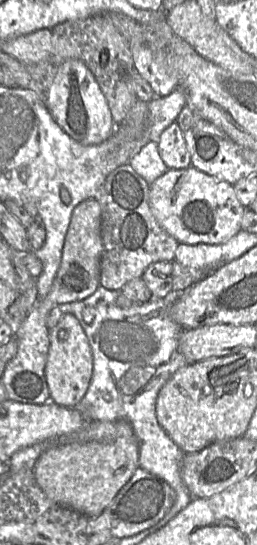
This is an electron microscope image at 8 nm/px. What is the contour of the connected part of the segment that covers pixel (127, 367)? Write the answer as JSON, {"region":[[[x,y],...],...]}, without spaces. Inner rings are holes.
{"region":[[[101,285],[89,297],[58,305],[63,312],[72,313],[82,325],[93,355],[93,372],[89,387],[76,407],[88,421],[128,421],[139,441],[139,464],[148,472],[164,479],[176,492],[187,491],[189,503],[193,499],[181,477],[184,452],[159,424],[156,415],[158,393],[164,384],[180,368],[188,364],[178,350],[179,336],[183,328],[169,315],[170,307],[180,297],[182,291],[172,290],[164,297],[153,297],[149,301],[137,303],[129,308],[116,305],[121,290],[111,290]]]}

